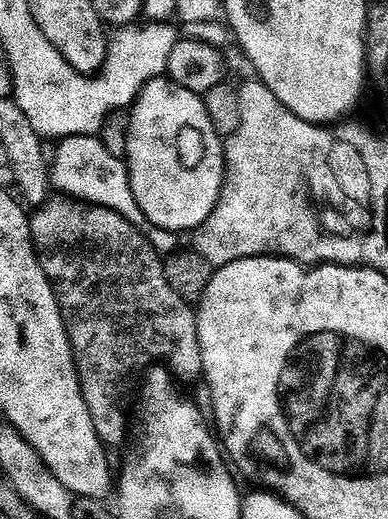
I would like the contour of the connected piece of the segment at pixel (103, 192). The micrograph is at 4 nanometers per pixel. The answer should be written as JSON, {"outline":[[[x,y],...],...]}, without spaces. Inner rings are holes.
{"outline":[[[96,135],[66,136],[55,145],[56,156],[50,159],[50,183],[56,187],[61,196],[81,199],[84,203],[93,203],[99,207],[110,209],[118,213],[118,217],[126,217],[142,237],[150,241],[152,248],[162,257],[167,257],[177,250],[177,232],[163,231],[154,226],[148,218],[138,209],[138,201],[134,201],[134,193],[130,189],[128,169],[125,160],[119,154],[111,155],[102,138]],[[120,158],[120,159],[119,159]]]}

